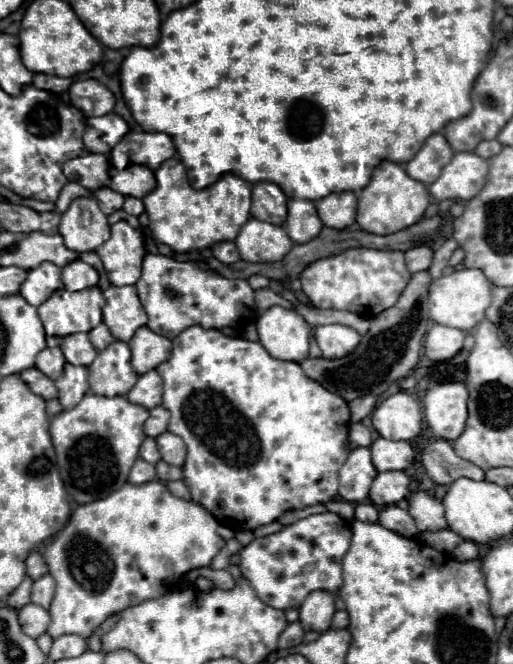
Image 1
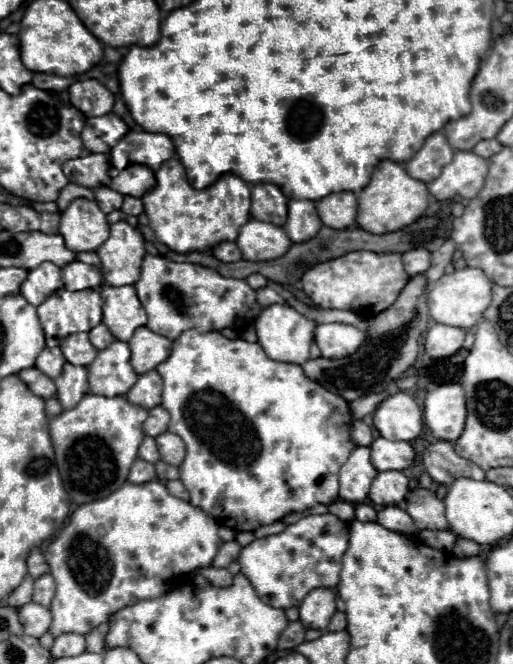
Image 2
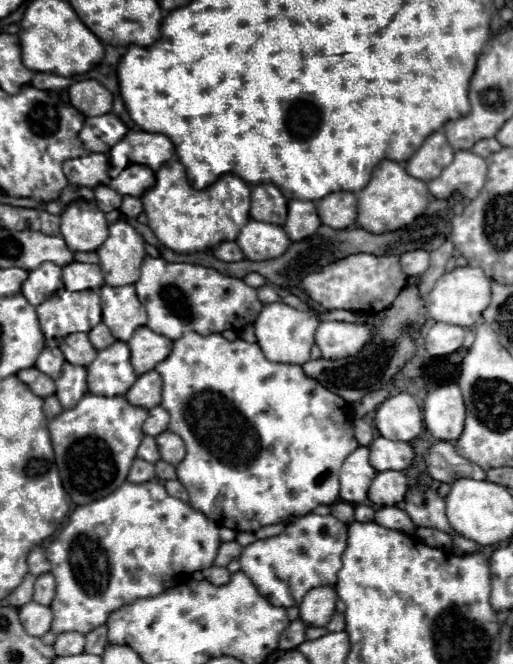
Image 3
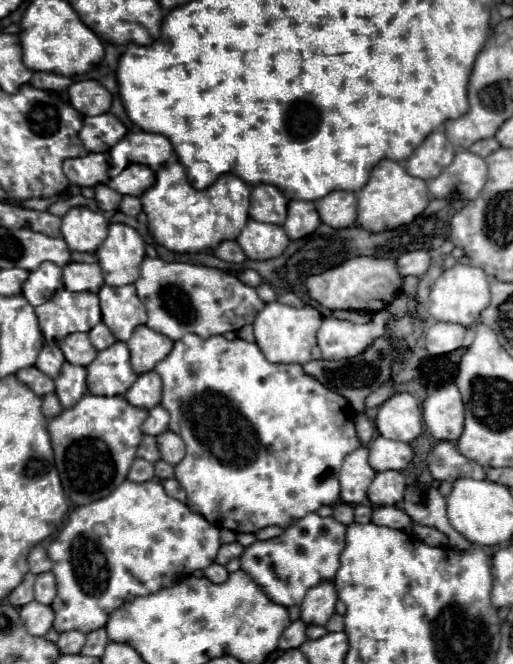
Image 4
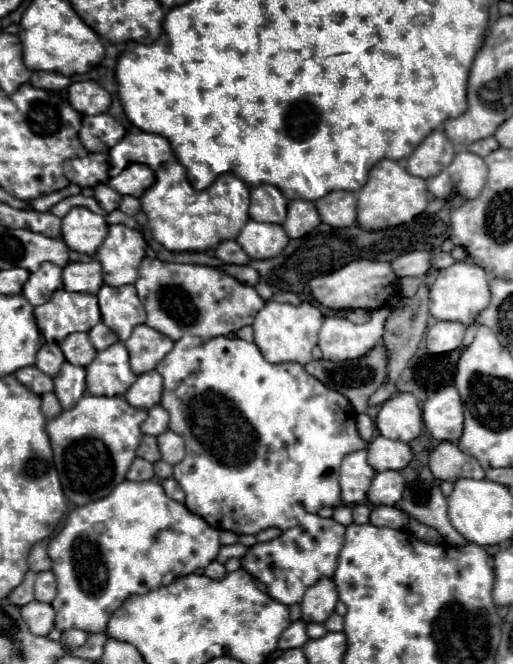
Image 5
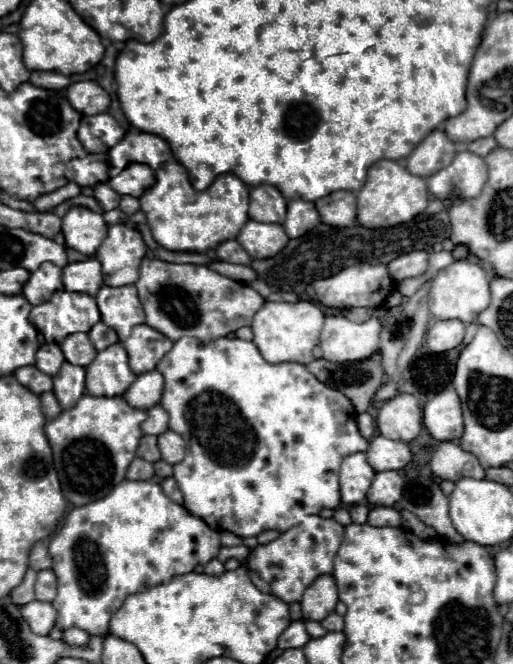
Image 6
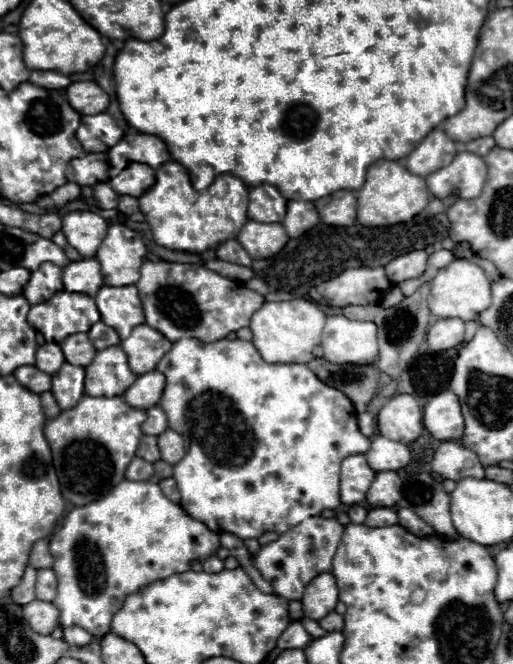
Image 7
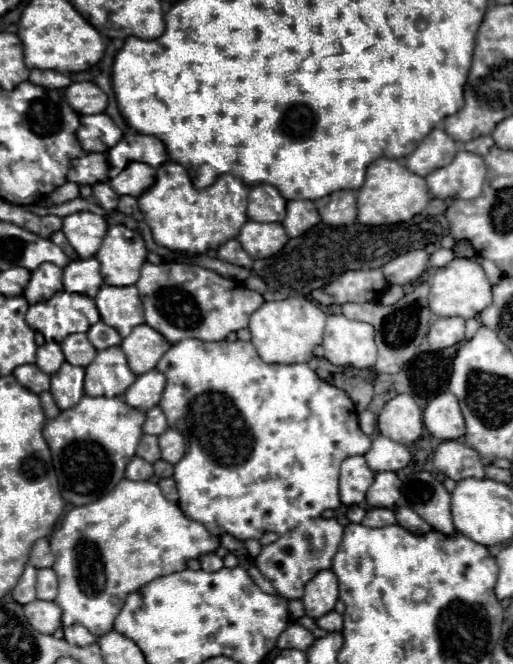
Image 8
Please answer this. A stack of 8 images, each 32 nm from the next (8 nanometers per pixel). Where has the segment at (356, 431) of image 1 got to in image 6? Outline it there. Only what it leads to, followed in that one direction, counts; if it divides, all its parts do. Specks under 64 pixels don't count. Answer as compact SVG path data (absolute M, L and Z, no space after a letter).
M358 414L358 430L360 430L360 434L366 438L366 440L370 440L372 436L374 436L374 430L376 430L376 426L374 426L374 418L370 416L370 414Z

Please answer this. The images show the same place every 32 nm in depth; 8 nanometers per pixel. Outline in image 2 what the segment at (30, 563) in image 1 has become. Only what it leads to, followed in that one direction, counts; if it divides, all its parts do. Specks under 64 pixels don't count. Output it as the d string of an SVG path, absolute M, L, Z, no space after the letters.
M34 548L30 552L30 556L28 556L28 574L32 578L40 578L46 572L48 572L48 564L46 564L44 556L42 556L42 552L38 548Z

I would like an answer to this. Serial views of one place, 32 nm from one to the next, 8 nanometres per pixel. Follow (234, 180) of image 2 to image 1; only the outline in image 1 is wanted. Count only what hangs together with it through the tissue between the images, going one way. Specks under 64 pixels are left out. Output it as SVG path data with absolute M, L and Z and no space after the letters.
M174 156L158 168L156 182L156 188L142 200L154 238L162 244L168 244L174 252L204 250L216 242L234 240L242 224L250 218L252 184L234 174L224 174L216 184L196 190L188 184L186 166Z

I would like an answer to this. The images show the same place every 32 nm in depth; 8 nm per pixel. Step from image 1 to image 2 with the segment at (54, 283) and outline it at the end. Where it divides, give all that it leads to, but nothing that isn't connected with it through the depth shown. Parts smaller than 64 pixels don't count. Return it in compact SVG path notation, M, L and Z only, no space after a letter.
M44 262L38 268L28 272L28 278L24 280L20 294L32 304L32 306L40 306L52 292L60 290L62 278L60 278L60 268L52 262Z

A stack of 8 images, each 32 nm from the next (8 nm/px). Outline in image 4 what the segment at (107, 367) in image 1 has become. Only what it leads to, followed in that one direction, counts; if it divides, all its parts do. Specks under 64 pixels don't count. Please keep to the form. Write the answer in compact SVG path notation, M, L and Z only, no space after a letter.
M116 342L106 350L100 350L96 360L88 370L88 392L98 396L120 396L136 382L136 372L132 372L128 346Z

